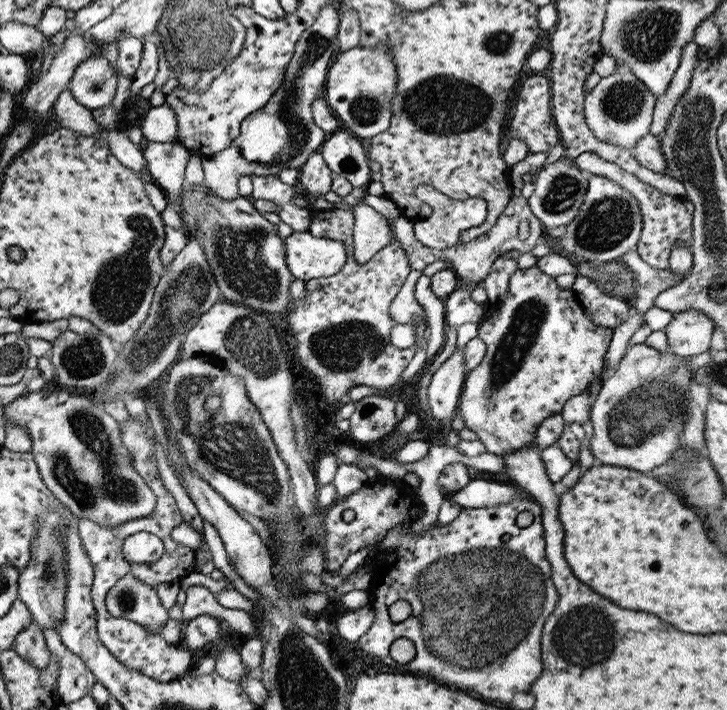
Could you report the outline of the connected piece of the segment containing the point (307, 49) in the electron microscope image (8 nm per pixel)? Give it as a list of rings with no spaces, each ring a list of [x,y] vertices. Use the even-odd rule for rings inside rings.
[[[331,1],[321,6],[313,24],[299,35],[276,92],[259,111],[249,114],[240,123],[239,135],[229,148],[211,157],[201,156],[202,185],[208,194],[215,194],[222,200],[234,200],[238,197],[236,183],[239,176],[275,176],[285,168],[298,169],[326,140],[327,134],[312,122],[311,104],[322,94],[325,74],[338,52],[337,7],[338,4]]]

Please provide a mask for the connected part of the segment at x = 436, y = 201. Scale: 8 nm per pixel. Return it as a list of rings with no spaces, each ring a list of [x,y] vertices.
[[[415,186],[414,196],[431,208],[431,214],[425,218],[424,223],[413,226],[415,240],[427,248],[445,249],[457,245],[461,242],[459,233],[462,230],[477,226],[486,217],[486,202],[479,198],[469,198],[463,201],[452,200],[431,186]]]

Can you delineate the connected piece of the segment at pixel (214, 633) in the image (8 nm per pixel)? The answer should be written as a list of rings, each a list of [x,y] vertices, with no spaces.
[[[209,615],[189,619],[183,628],[181,647],[193,649],[205,647],[214,657],[214,672],[225,681],[239,683],[255,676],[242,663],[238,644],[219,628],[219,621]]]

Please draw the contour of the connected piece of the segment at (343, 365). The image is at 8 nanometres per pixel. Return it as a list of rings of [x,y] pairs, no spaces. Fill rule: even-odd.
[[[312,207],[310,212],[311,219],[309,219],[307,232],[316,237],[343,243],[347,258],[337,274],[305,281],[303,299],[293,300],[289,311],[285,314],[285,320],[287,320],[289,334],[297,342],[293,348],[294,356],[303,366],[303,370],[307,370],[317,380],[323,402],[327,406],[339,407],[343,402],[342,397],[345,396],[345,392],[355,385],[375,387],[383,391],[397,384],[401,378],[401,372],[413,358],[415,350],[419,350],[419,346],[416,345],[401,350],[389,344],[389,330],[395,325],[395,322],[389,318],[389,303],[393,301],[393,297],[407,278],[410,266],[405,251],[395,234],[391,234],[393,235],[391,242],[378,250],[369,260],[363,263],[355,261],[351,242],[352,212],[335,208],[321,210]]]

